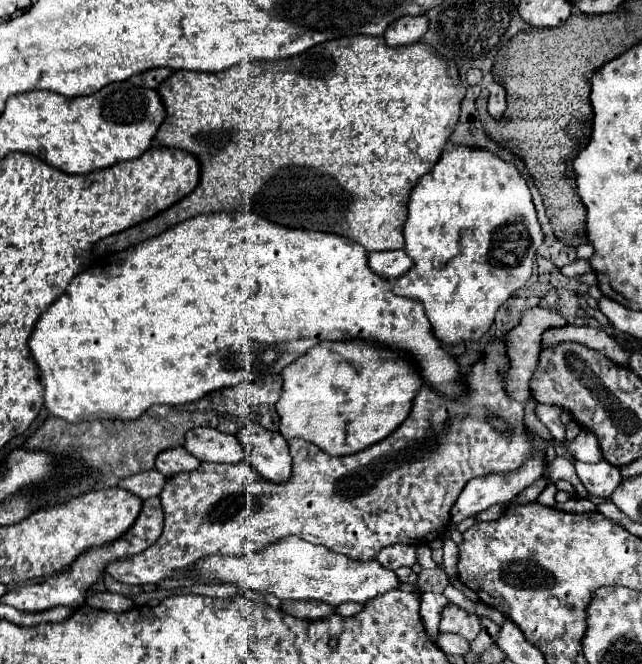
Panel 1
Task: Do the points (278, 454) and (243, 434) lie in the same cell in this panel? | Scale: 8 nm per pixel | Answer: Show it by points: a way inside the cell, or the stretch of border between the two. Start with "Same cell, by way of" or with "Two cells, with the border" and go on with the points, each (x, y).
Same cell, by way of (249, 439)

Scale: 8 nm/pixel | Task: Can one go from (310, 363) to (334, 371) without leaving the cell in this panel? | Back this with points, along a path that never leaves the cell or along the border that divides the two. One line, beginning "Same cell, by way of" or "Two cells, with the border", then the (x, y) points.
Same cell, by way of (325, 356)

